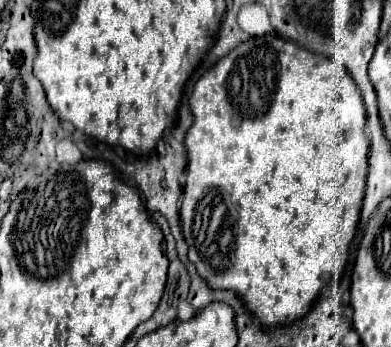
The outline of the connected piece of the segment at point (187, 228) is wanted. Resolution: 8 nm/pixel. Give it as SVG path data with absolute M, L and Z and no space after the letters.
M278 35L254 37L238 45L224 59L220 59L212 69L208 69L202 75L202 79L194 85L194 91L190 95L194 123L184 141L188 149L188 169L186 169L184 199L180 207L182 233L188 243L188 259L196 263L200 277L204 277L212 289L230 289L238 293L246 303L246 307L250 309L250 313L258 317L260 323L266 327L290 325L292 321L302 319L308 313L320 289L330 279L336 279L342 273L350 253L350 243L356 235L358 221L360 221L360 209L362 209L366 173L368 173L366 157L370 149L370 141L366 139L366 131L364 131L366 125L364 97L356 87L354 79L348 75L348 71L342 71L340 79L324 79L322 67L318 67L318 63L320 63L318 55L308 53L300 45L288 45Z

